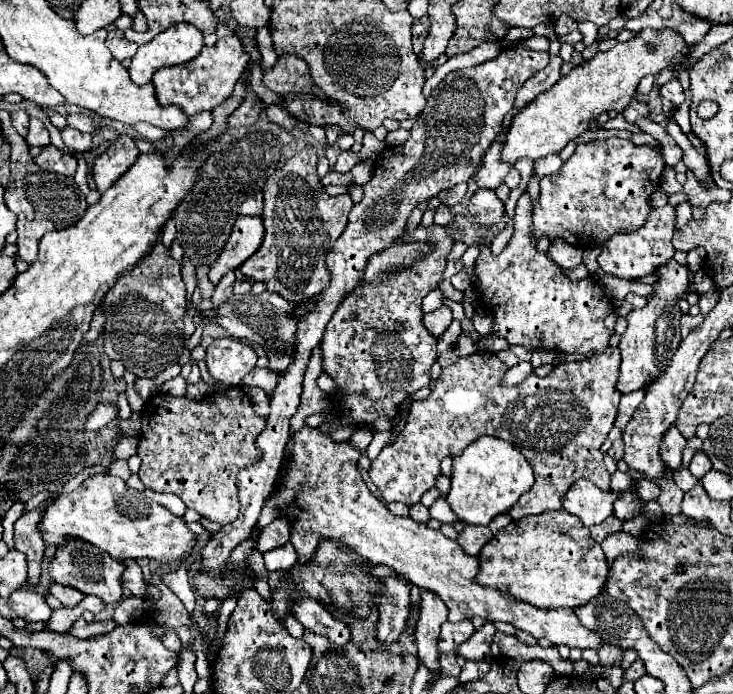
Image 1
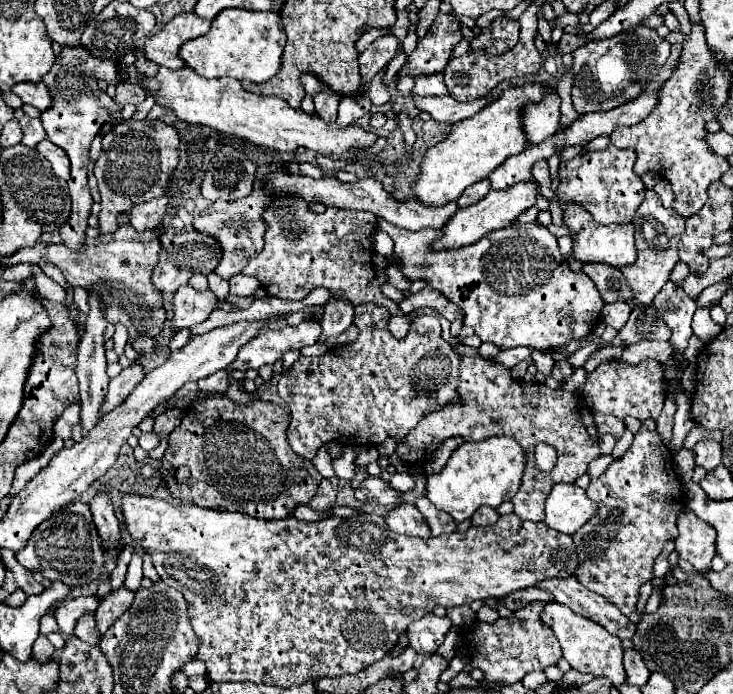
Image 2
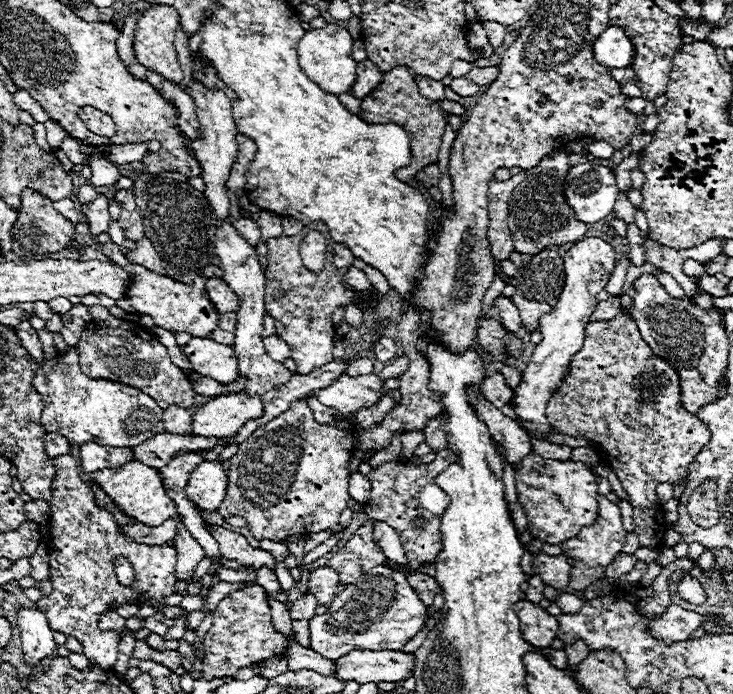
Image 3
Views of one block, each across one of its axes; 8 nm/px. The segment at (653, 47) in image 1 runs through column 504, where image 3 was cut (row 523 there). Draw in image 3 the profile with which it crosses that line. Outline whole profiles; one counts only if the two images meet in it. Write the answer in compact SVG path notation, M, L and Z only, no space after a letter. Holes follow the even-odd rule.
M130 462L130 466L124 466L124 468L120 466L120 468L114 468L114 470L92 472L90 480L96 482L126 516L134 518L140 524L160 526L162 522L166 522L168 518L172 518L176 514L176 504L166 494L158 470L150 468L142 462Z

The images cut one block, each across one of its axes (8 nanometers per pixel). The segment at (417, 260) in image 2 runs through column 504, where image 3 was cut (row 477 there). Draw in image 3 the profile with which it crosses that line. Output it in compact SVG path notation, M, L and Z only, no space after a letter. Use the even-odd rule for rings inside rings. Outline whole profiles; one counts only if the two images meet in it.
M304 400L292 402L290 410L266 426L260 426L246 442L238 444L238 452L230 458L228 492L216 512L222 518L246 518L246 530L256 540L268 538L272 542L284 542L298 534L306 536L322 530L338 532L340 512L350 500L348 464L356 438L344 430L350 428L316 422Z

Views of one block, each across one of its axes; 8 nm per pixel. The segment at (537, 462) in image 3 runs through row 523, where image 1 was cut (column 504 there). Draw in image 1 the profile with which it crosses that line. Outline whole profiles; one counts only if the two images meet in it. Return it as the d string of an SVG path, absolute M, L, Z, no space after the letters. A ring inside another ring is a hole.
M566 510L544 512L540 516L538 514L524 516L520 518L520 522L510 522L488 542L488 546L484 546L484 550L480 550L478 558L480 558L480 572L476 574L476 582L480 582L482 586L498 588L504 594L512 594L514 598L520 598L522 602L540 608L584 606L590 598L598 596L600 588L606 582L606 572L608 572L608 564L600 544L596 544L588 528L584 528L582 522Z

